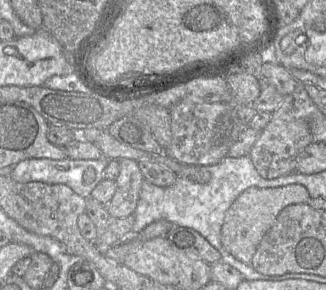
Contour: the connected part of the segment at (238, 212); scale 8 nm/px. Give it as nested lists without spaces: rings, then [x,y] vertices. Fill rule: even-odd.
[[[289,184],[274,188],[247,188],[226,212],[221,231],[221,242],[224,248],[239,261],[251,264],[260,242],[280,212],[289,205],[308,203],[309,200],[309,192],[301,184]]]

